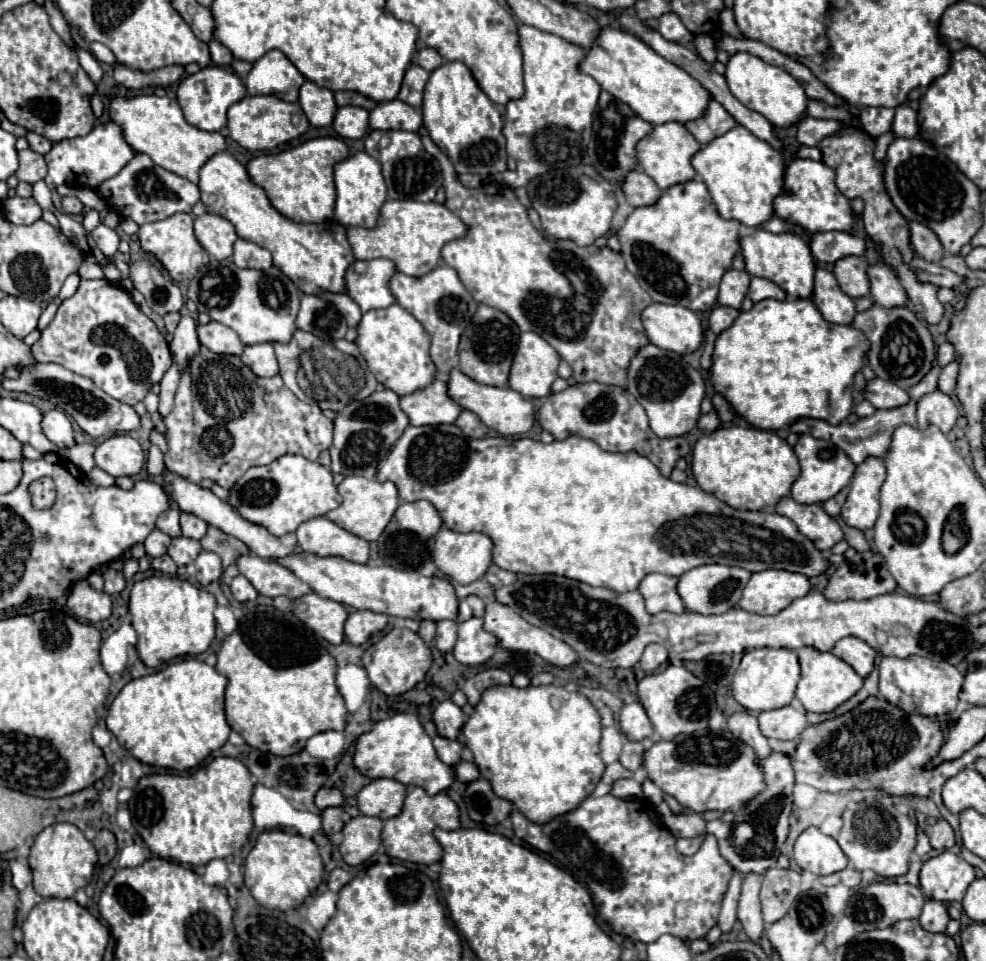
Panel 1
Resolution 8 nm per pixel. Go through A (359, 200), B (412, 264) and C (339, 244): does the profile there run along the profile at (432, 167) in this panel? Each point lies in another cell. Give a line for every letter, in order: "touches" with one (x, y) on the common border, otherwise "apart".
A: touches (381, 171)
B: touches (412, 199)
C: apart

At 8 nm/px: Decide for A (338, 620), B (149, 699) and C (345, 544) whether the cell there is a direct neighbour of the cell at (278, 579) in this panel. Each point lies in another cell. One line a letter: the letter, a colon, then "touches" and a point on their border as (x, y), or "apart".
A: touches (302, 595)
B: apart
C: apart

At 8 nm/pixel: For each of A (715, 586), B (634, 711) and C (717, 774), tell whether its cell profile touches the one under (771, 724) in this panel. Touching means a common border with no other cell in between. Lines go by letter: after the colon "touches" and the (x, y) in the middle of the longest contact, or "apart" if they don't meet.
A: apart
B: apart
C: apart

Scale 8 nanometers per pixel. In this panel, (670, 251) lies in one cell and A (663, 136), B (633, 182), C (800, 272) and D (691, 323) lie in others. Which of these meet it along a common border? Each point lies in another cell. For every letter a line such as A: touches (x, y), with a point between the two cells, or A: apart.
A: touches (678, 183)
B: touches (648, 204)
C: touches (739, 242)
D: touches (677, 304)

